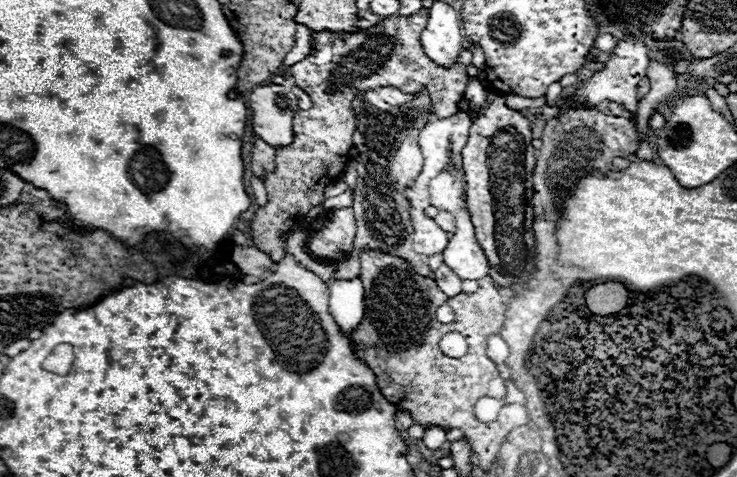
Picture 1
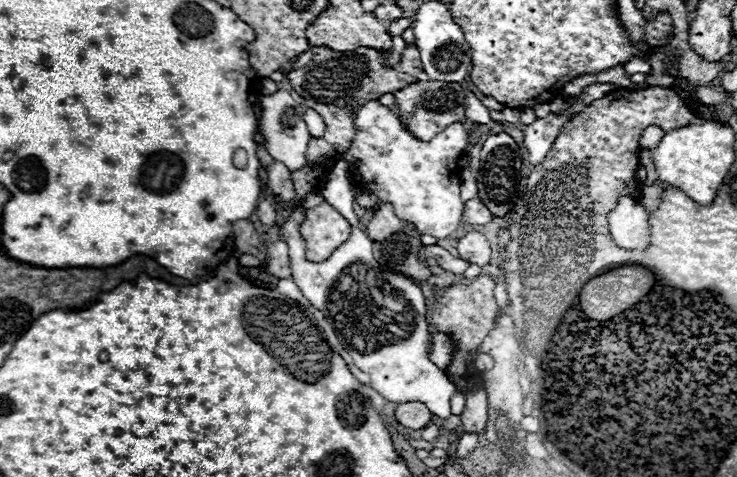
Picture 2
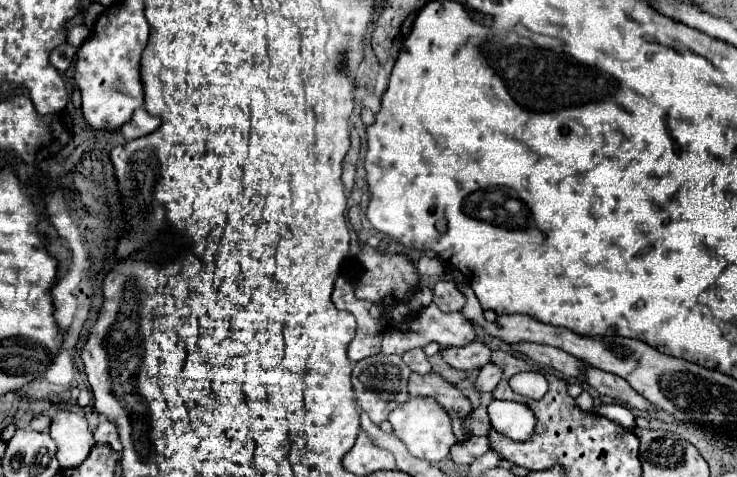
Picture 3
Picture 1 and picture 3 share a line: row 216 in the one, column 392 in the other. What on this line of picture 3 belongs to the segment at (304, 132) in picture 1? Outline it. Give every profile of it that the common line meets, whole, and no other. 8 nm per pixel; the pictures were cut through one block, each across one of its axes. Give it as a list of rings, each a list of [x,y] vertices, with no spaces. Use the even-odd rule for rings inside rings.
[[[364,246],[358,260],[364,266],[364,274],[356,284],[356,298],[384,304],[386,294],[408,294],[410,288],[420,282],[416,266],[404,254],[382,254],[370,246]]]

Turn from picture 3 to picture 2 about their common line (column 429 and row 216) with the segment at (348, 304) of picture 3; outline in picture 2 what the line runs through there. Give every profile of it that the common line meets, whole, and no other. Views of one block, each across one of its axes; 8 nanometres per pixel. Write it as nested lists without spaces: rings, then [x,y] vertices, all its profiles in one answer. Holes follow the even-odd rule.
[[[322,202],[320,206],[306,212],[306,220],[300,226],[300,232],[306,240],[308,260],[320,262],[326,260],[332,250],[348,240],[350,222],[328,202]]]

